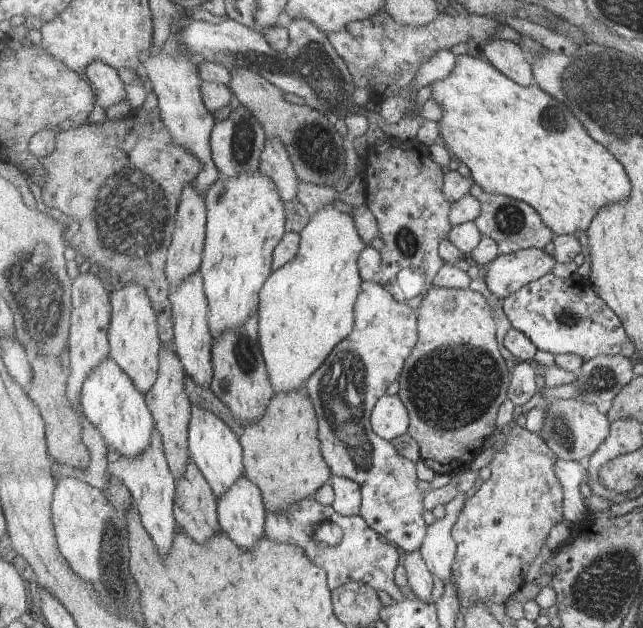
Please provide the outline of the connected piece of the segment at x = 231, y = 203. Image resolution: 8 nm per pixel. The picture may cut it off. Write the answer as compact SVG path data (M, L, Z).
M260 171L241 176L227 177L221 175L219 180L209 188L206 196L208 208L208 225L206 245L200 272L203 278L207 298L210 302L211 332L215 340L229 330L235 330L247 322L247 318L260 305L260 292L265 281L274 272L271 262L275 248L286 234L286 204L275 186L275 182L261 174Z

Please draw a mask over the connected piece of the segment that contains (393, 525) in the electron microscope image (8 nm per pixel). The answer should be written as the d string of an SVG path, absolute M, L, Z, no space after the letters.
M373 280L371 282L363 283L363 292L359 294L359 300L356 304L355 312L356 323L354 326L354 332L351 333L349 338L346 338L333 352L331 356L326 360L324 369L319 370L315 373L314 376L311 376L310 380L306 382L305 386L308 389L308 392L314 402L315 410L319 418L319 436L322 440L322 454L326 458L327 464L330 466L332 474L339 474L339 476L345 476L345 478L351 478L355 482L359 483L361 486L362 492L362 508L360 515L366 519L368 523L379 534L383 534L384 537L387 537L387 540L395 546L399 546L403 554L413 554L417 550L422 548L424 539L426 538L428 525L425 524L423 516L425 516L425 506L423 506L423 492L419 489L419 476L417 476L417 464L411 460L401 456L397 452L397 448L391 444L387 439L381 438L374 430L370 421L372 410L374 409L375 404L379 402L379 399L385 395L387 388L391 382L395 382L401 374L401 370L405 366L405 361L411 356L411 352L415 348L415 345L418 341L418 309L415 309L412 306L409 306L407 303L403 303L394 297L394 294L391 294L391 291L388 291L386 288L381 286L381 283L378 280Z

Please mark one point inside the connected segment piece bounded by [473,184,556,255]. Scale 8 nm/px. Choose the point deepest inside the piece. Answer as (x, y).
(513, 224)

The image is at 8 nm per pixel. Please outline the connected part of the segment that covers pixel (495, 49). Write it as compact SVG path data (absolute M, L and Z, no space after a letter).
M493 40L482 47L485 59L516 84L529 87L535 84L534 68L520 48L511 41Z

